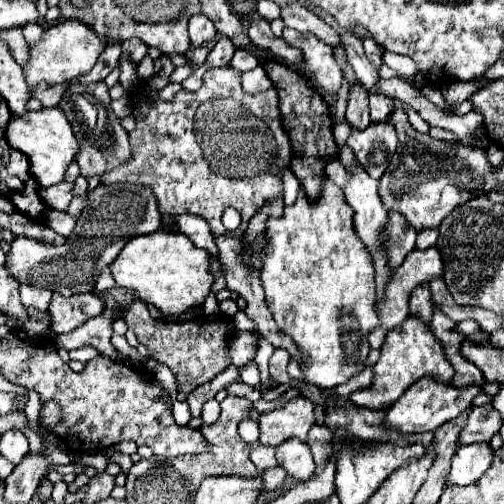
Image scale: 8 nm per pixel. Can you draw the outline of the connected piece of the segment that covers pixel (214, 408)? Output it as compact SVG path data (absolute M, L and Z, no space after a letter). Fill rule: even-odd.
M209 400L203 404L203 412L201 412L201 420L203 422L215 422L219 418L219 402L217 400Z

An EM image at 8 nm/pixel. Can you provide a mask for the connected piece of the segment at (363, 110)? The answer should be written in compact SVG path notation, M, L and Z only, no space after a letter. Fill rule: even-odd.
M355 82L353 90L351 90L351 98L347 104L347 122L349 122L351 130L365 130L371 124L367 92L361 88L359 82Z

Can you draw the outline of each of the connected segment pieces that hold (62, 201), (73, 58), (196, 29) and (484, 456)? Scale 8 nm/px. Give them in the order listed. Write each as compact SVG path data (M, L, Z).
M63 180L51 188L43 188L41 194L43 194L43 200L47 202L47 206L51 206L53 210L65 212L73 200L73 184Z
M63 20L63 22L55 24L55 26L51 26L45 32L45 36L43 36L43 40L39 44L35 44L35 46L29 48L31 58L29 58L29 64L23 68L27 84L35 86L41 80L45 80L51 86L73 82L75 78L87 74L95 66L99 54L105 48L107 48L107 42L103 42L83 22L79 22L79 20Z
M197 14L189 20L189 38L191 38L191 44L195 48L201 48L207 42L211 42L215 38L215 34L217 34L217 30L207 16Z
M487 444L459 446L453 456L451 470L447 474L447 484L467 486L479 480L491 466L491 456L493 456L493 450Z

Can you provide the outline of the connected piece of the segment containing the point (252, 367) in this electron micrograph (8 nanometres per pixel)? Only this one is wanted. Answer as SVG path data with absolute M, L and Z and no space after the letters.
M249 362L247 366L241 368L241 382L249 384L249 386L257 386L259 384L259 370L255 362Z

